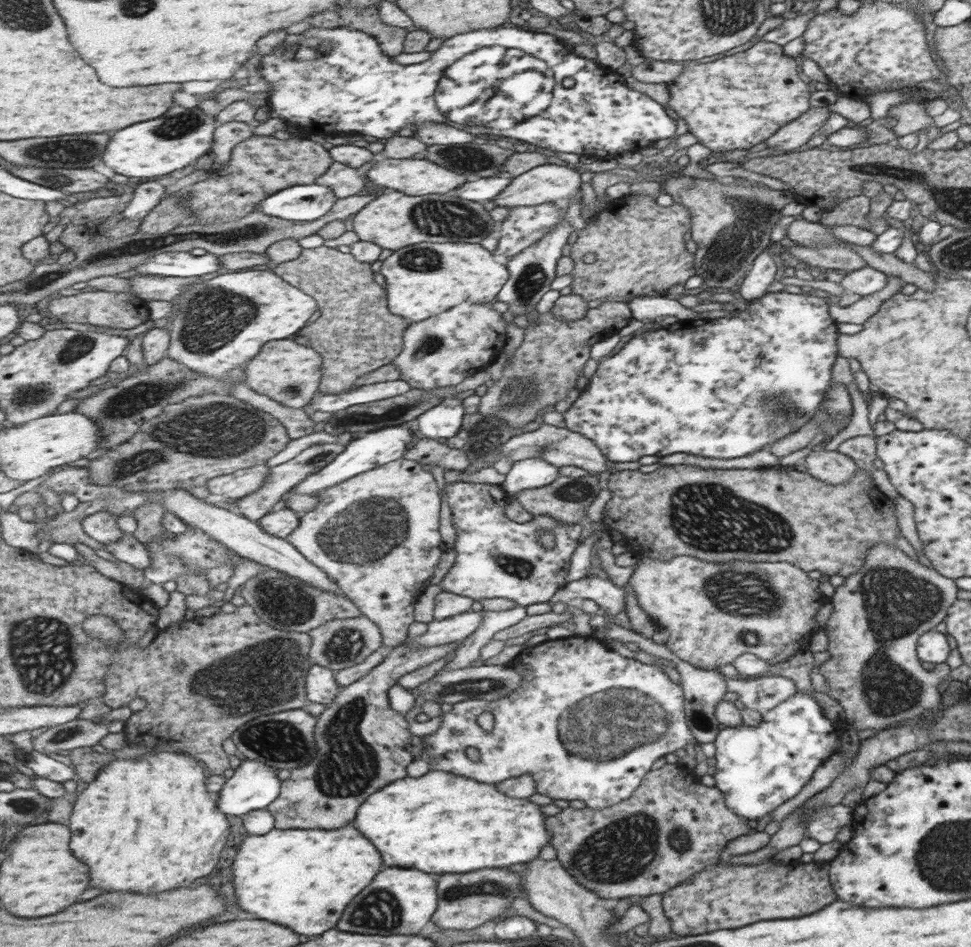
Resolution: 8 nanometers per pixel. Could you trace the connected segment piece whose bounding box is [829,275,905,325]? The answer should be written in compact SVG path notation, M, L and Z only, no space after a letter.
M887 275L887 285L880 291L861 297L845 307L831 303L829 305L829 319L835 320L838 324L863 325L879 309L879 305L893 293L897 293L904 283L895 275Z

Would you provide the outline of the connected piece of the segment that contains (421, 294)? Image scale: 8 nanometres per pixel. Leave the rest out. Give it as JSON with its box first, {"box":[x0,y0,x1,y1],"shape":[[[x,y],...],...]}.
{"box":[379,244,508,322],"shape":[[[414,244],[394,250],[381,261],[379,273],[383,275],[388,291],[388,307],[394,316],[410,322],[421,322],[429,316],[445,312],[465,300],[485,304],[495,300],[503,282],[508,280],[508,268],[497,264],[493,256],[479,244]]]}

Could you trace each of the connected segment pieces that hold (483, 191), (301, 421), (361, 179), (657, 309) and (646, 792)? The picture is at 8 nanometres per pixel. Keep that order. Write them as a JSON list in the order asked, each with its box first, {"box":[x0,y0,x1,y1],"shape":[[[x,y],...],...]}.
[{"box":[448,177,511,203],"shape":[[[487,177],[472,181],[467,180],[459,188],[453,188],[448,193],[461,197],[463,200],[481,203],[497,196],[505,186],[509,185],[511,179],[511,177]]]},{"box":[232,385,317,438],"shape":[[[247,385],[234,387],[232,396],[245,400],[245,403],[253,404],[255,408],[270,415],[277,416],[287,428],[290,428],[289,436],[303,438],[315,432],[317,424],[311,420],[311,416],[303,408],[293,408],[272,400],[269,396],[258,394]]]},{"box":[316,161,365,198],"shape":[[[334,161],[323,176],[316,180],[317,184],[328,185],[333,188],[337,198],[347,198],[359,192],[365,184],[365,177],[357,174],[355,168],[342,162]]]},{"box":[628,296,700,322],"shape":[[[639,296],[634,297],[628,303],[629,308],[632,309],[633,319],[637,321],[640,319],[648,319],[653,322],[658,321],[660,318],[667,318],[667,316],[669,318],[675,318],[677,321],[700,319],[697,312],[665,296]]]},{"box":[547,763,750,900],"shape":[[[664,763],[661,768],[648,772],[640,786],[629,799],[612,807],[602,810],[568,807],[547,818],[547,829],[551,832],[549,843],[556,850],[556,860],[581,885],[605,900],[646,897],[668,891],[703,867],[714,865],[723,858],[722,852],[729,842],[750,832],[747,819],[724,804],[724,793],[720,789],[695,784],[691,776],[685,770],[679,770],[675,763]]]}]

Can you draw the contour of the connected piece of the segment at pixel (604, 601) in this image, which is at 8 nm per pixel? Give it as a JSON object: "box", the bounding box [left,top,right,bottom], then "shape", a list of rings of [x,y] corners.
{"box":[548,575,625,617],"shape":[[[588,575],[579,580],[565,584],[565,588],[553,594],[553,600],[548,601],[551,607],[557,602],[565,605],[583,599],[591,600],[605,614],[617,617],[625,608],[625,592],[623,587],[613,584],[605,577]]]}

